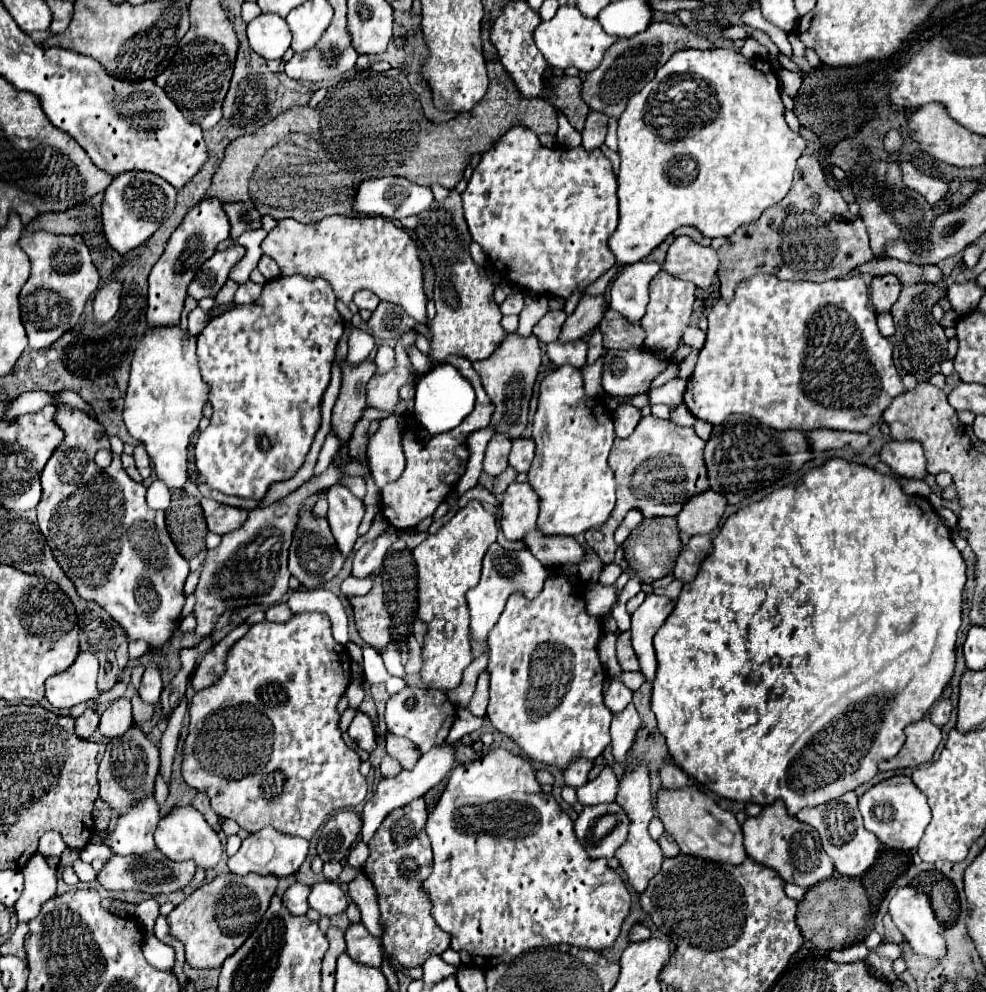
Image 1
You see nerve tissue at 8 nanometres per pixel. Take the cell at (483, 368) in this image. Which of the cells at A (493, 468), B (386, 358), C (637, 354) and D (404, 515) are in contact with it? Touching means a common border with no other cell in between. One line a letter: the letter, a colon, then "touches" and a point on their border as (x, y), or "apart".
A: touches (504, 434)
B: apart
C: apart
D: touches (484, 391)

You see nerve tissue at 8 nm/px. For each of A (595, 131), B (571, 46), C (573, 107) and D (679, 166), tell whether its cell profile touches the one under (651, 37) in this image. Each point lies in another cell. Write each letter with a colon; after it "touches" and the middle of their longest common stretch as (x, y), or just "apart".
A: touches (600, 112)
B: touches (604, 56)
C: touches (584, 99)
D: touches (659, 67)

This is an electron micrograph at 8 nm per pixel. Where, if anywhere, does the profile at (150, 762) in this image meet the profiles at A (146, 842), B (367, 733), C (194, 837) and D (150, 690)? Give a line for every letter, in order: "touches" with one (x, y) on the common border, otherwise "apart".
A: touches (136, 802)
B: apart
C: apart
D: apart

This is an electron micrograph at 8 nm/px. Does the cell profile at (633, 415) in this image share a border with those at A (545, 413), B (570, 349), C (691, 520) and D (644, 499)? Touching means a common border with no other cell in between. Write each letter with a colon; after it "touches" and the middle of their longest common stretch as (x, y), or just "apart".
A: touches (613, 425)
B: apart
C: apart
D: touches (631, 433)

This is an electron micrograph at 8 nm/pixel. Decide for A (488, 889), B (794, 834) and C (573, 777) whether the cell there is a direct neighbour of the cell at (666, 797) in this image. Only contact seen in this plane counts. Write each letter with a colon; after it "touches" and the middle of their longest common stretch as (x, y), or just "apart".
A: apart
B: touches (743, 841)
C: apart

